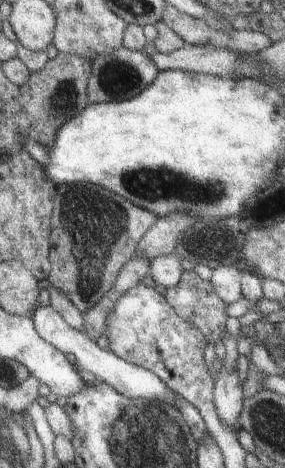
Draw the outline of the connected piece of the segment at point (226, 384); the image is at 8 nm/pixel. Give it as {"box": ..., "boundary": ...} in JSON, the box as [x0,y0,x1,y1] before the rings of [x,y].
{"box":[213,369,243,429],"boundary":[[[221,369],[220,376],[213,382],[213,398],[215,412],[220,423],[228,429],[239,429],[239,417],[243,408],[243,383],[236,372]]]}

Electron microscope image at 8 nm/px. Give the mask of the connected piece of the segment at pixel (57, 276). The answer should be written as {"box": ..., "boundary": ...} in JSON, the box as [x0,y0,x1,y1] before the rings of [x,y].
{"box":[47,184,157,314],"boundary":[[[64,184],[56,190],[49,237],[51,270],[47,280],[65,295],[82,314],[91,310],[114,285],[122,266],[135,256],[142,236],[156,223],[157,216],[146,208],[92,184]]]}

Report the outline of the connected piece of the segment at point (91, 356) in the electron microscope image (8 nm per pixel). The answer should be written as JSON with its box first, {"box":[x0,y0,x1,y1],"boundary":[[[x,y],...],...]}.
{"box":[29,305,208,442],"boundary":[[[39,305],[36,310],[33,310],[33,314],[29,318],[32,320],[36,333],[42,340],[54,346],[54,348],[64,355],[71,355],[76,358],[74,366],[76,371],[80,372],[80,376],[90,378],[90,380],[96,378],[97,381],[106,382],[114,390],[126,397],[144,398],[147,400],[161,399],[170,402],[182,414],[182,418],[184,418],[184,421],[191,429],[191,434],[194,436],[196,442],[201,439],[204,433],[208,433],[200,412],[195,407],[192,407],[192,404],[184,401],[176,392],[168,389],[166,384],[156,374],[147,369],[126,363],[111,351],[108,352],[100,348],[94,339],[90,339],[85,333],[77,332],[68,326],[52,306]]]}

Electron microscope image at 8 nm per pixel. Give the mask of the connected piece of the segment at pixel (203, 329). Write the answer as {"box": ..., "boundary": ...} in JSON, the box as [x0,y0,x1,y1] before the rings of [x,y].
{"box":[165,270,229,344],"boundary":[[[193,270],[184,271],[178,284],[166,290],[165,300],[174,313],[181,320],[189,323],[208,344],[211,342],[215,344],[227,336],[226,322],[229,318],[227,305],[214,291],[211,282],[200,279]]]}

